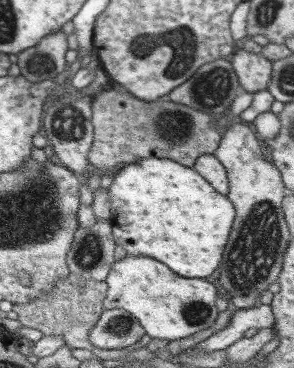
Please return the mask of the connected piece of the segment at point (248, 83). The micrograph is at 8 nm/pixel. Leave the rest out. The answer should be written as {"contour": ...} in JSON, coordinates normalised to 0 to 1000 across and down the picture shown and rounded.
{"contour":[[[803,128],[776,155],[823,247],[854,255],[901,245],[922,215],[925,166],[884,144],[864,147]]]}

